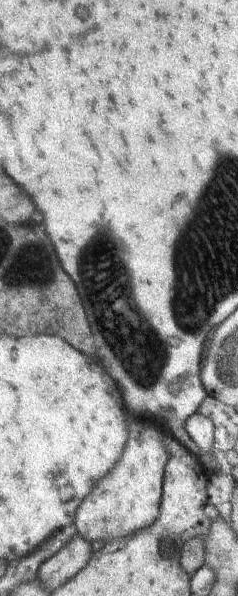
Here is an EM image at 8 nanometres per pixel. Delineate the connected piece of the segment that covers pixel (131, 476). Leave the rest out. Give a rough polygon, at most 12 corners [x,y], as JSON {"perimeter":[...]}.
{"perimeter":[[131,415],[128,448],[81,503],[79,534],[113,542],[160,518],[166,429]]}

